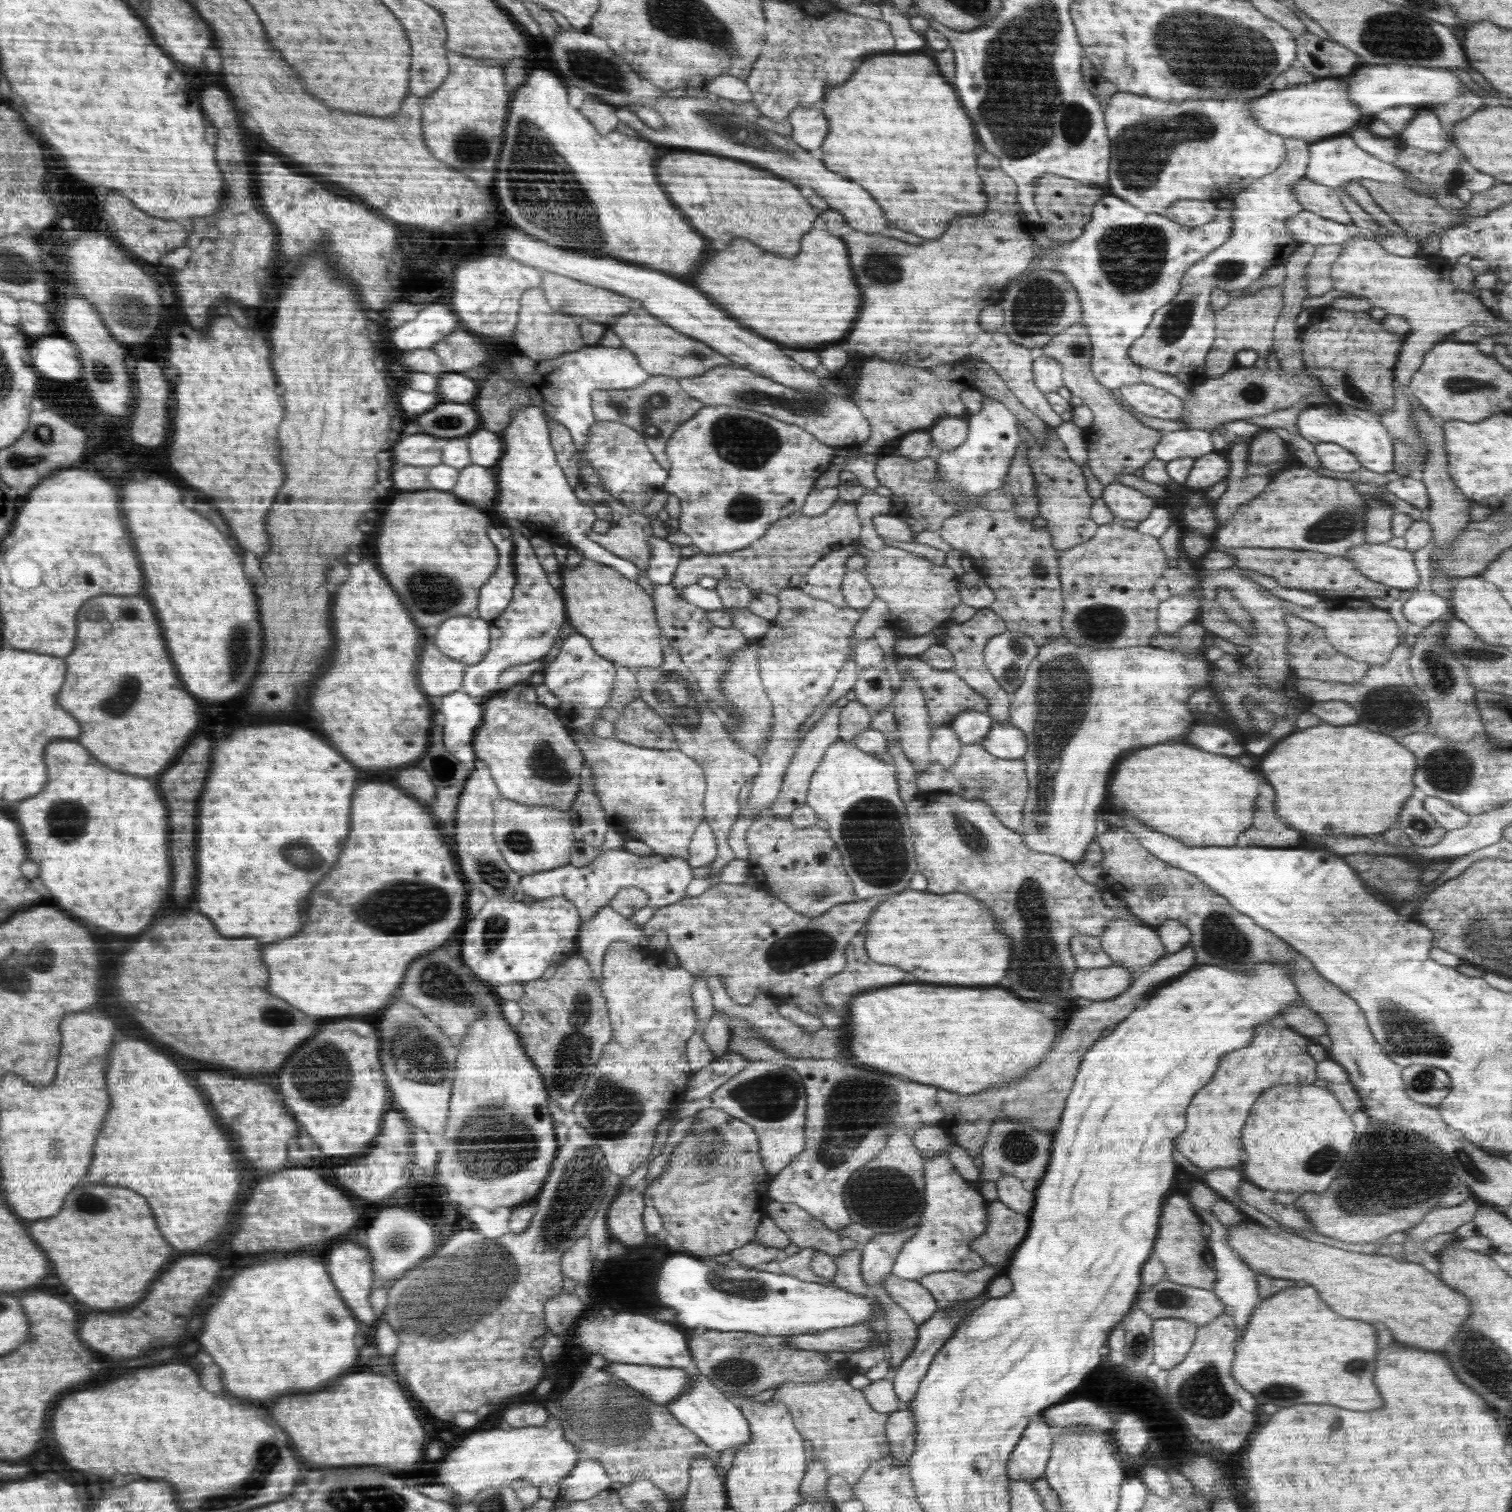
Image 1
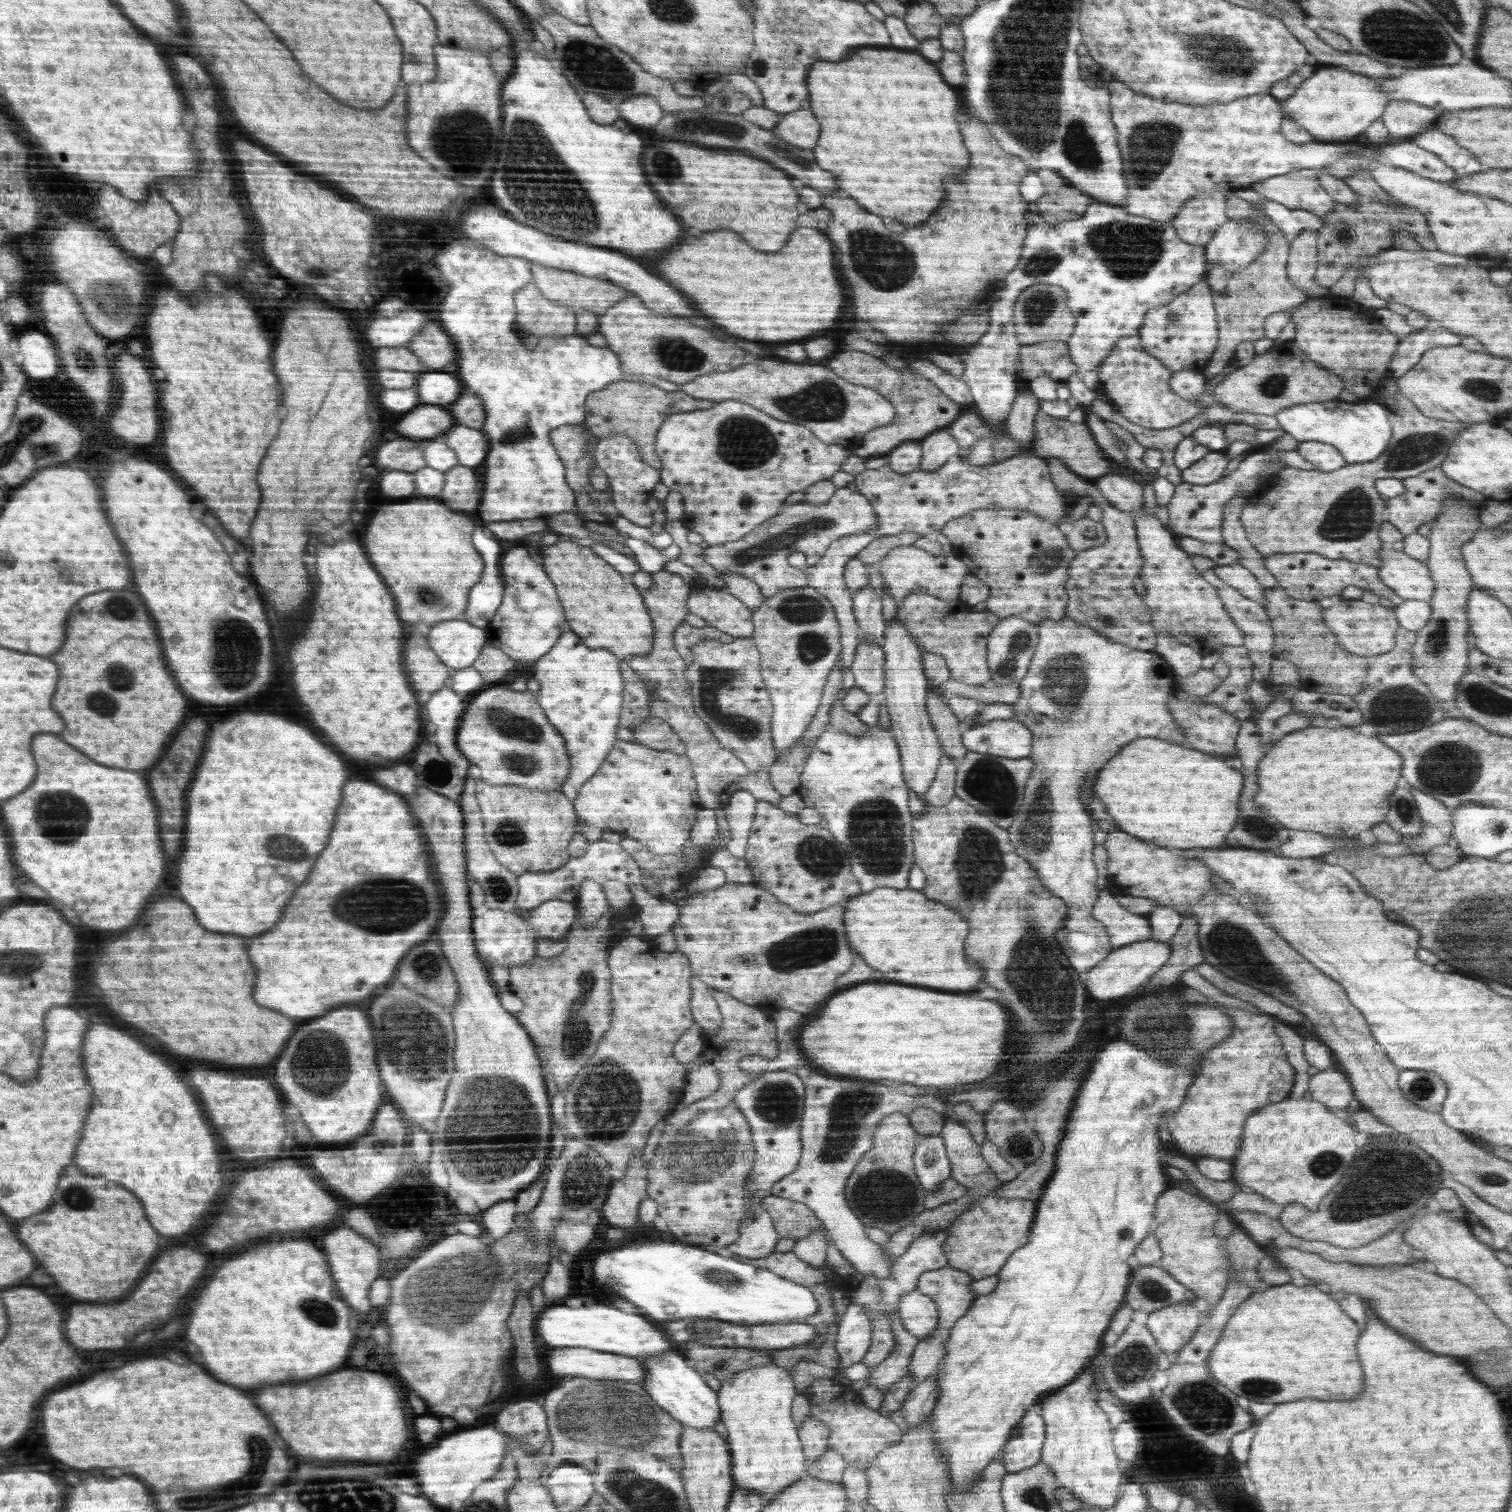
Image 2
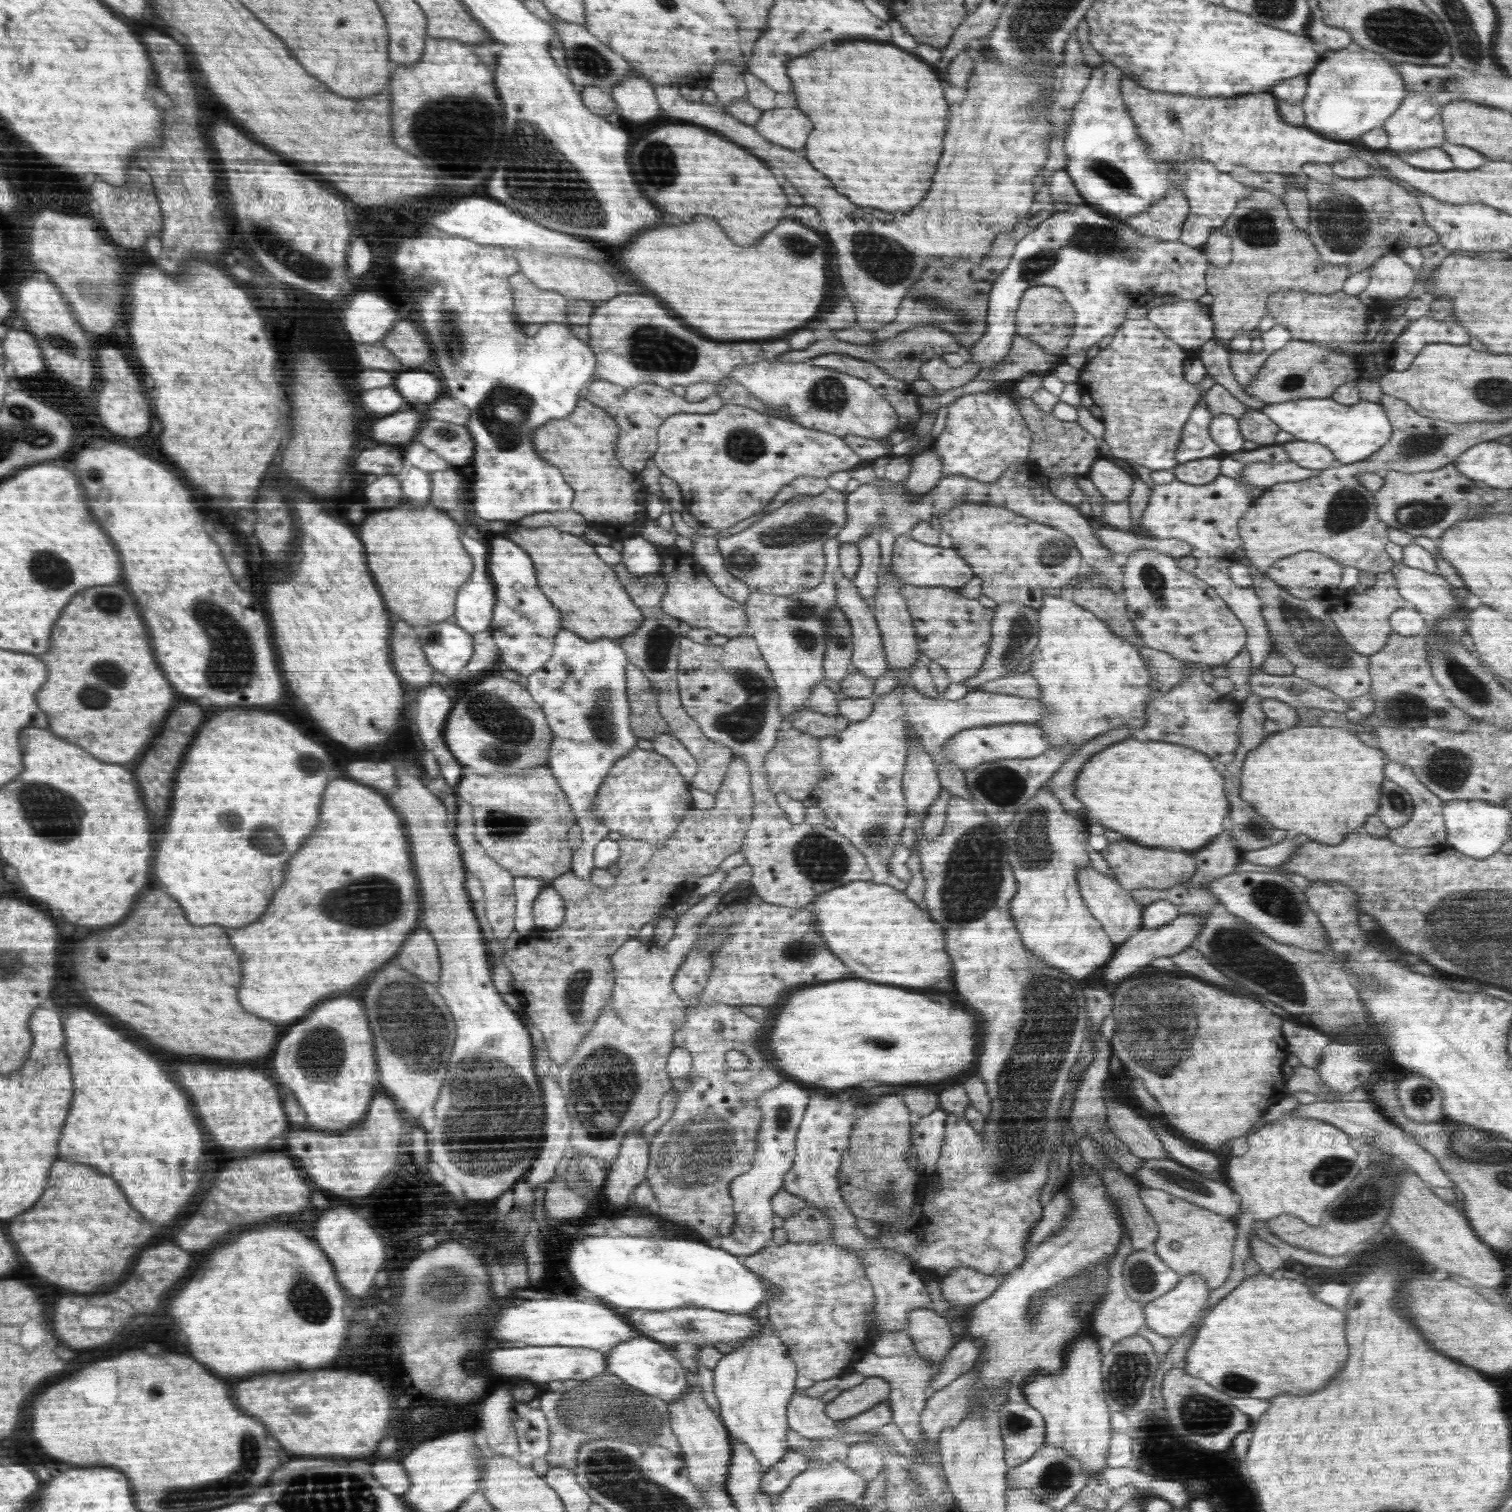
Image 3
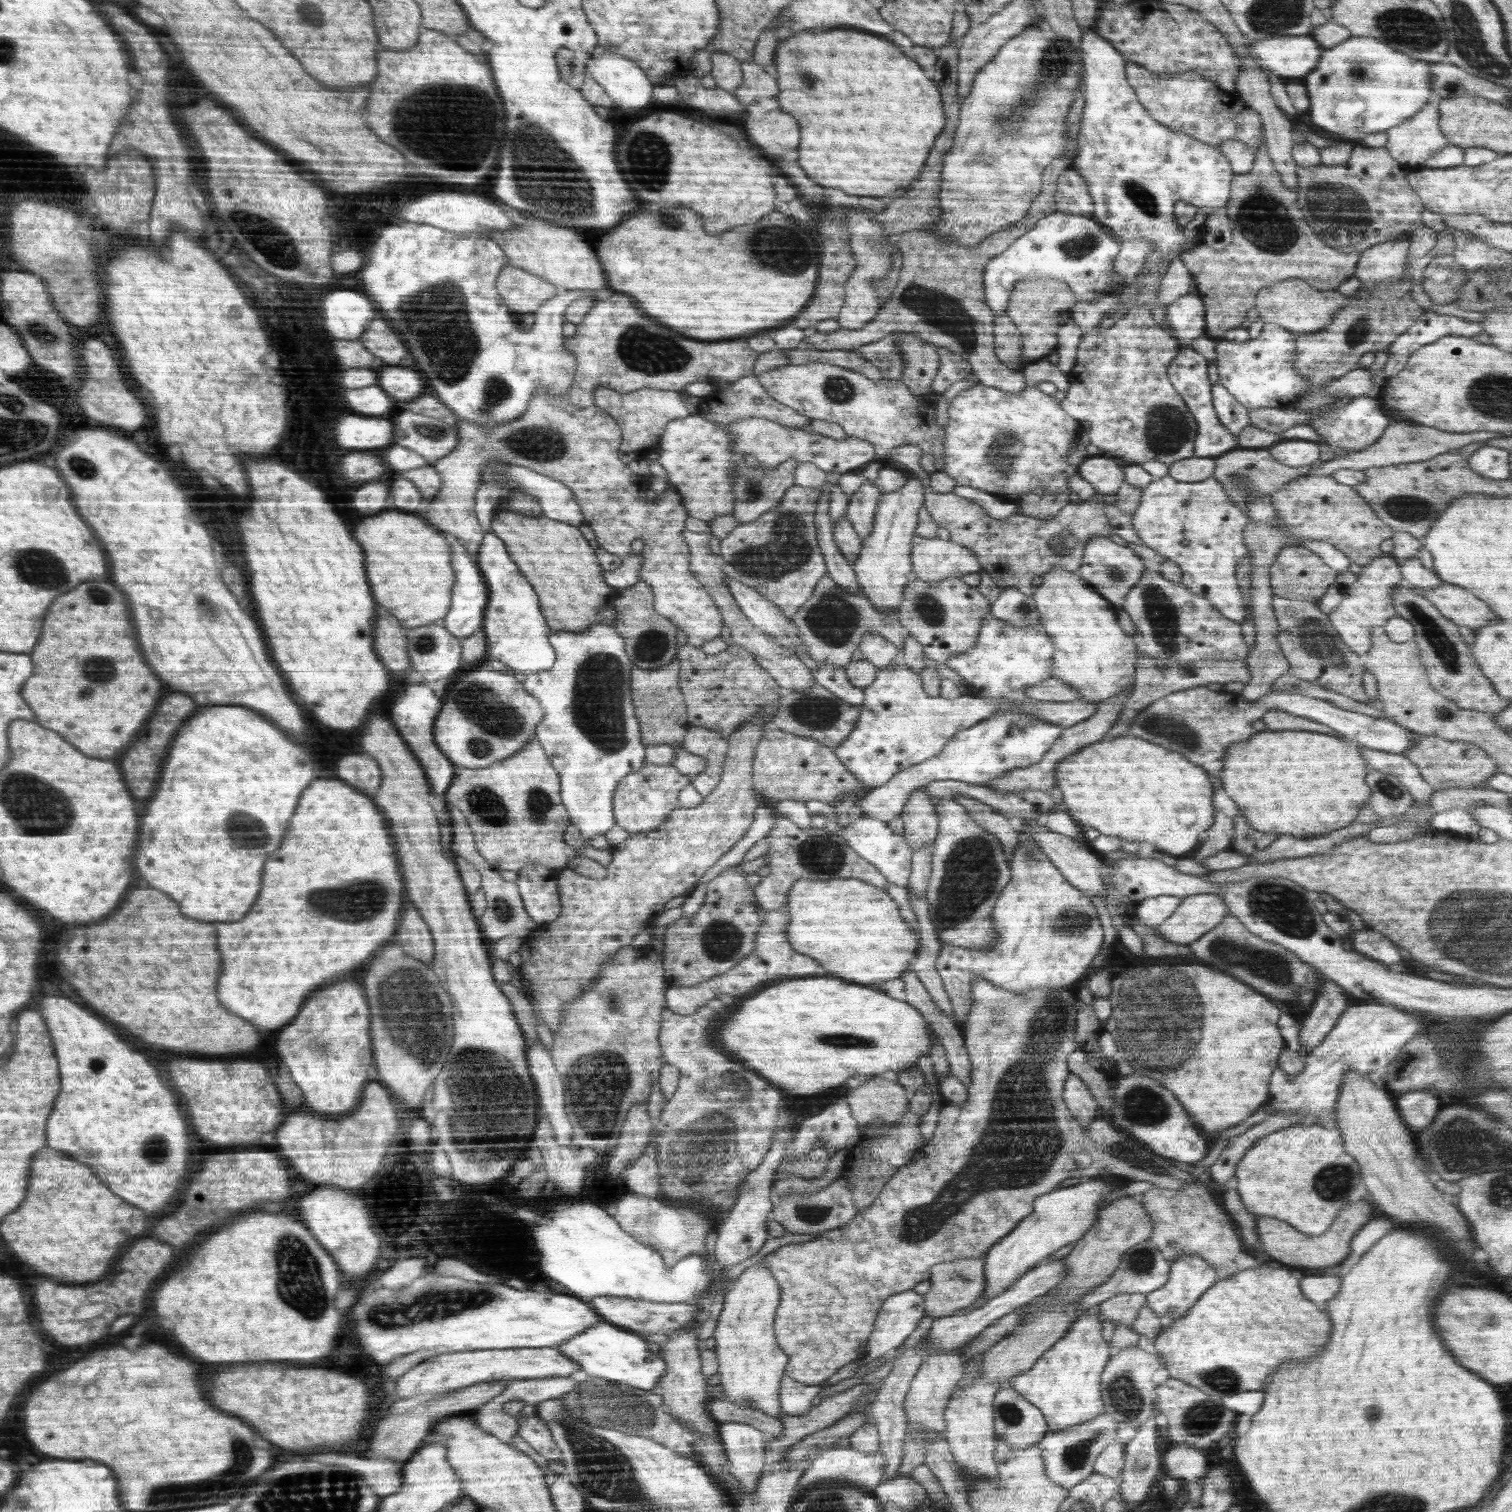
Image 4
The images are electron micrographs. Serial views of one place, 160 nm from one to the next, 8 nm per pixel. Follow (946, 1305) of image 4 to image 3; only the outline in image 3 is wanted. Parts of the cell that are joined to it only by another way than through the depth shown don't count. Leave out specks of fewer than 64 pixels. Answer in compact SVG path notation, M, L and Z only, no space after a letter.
M959 1268L941 1280L941 1295L949 1302L974 1305L990 1297L999 1288L1001 1281L1000 1276L982 1274L974 1268Z

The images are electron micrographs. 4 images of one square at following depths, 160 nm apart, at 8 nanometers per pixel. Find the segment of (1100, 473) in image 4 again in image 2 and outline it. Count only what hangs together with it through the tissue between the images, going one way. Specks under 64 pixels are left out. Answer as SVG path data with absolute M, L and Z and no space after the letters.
M1116 473L1105 474L1094 480L1094 485L1114 508L1122 510L1122 512L1134 514L1144 504L1143 486L1122 475Z

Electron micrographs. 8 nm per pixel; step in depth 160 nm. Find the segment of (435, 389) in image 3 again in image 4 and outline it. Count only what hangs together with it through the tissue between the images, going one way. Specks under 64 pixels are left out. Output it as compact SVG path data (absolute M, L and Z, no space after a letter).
M388 366L378 372L378 384L380 388L387 392L394 400L414 400L428 394L429 388L424 384L422 376L410 368L402 366Z

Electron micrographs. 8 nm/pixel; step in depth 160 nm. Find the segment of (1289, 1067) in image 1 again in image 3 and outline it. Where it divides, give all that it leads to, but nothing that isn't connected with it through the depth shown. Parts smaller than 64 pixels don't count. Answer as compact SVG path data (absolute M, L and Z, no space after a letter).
M1150 969L1146 972L1140 972L1136 976L1132 975L1125 981L1118 983L1118 988L1114 992L1114 1010L1111 1012L1115 1018L1114 1034L1110 1040L1113 1049L1114 1058L1119 1058L1125 1070L1130 1075L1142 1078L1146 1090L1155 1098L1162 1108L1163 1120L1166 1124L1170 1124L1170 1128L1178 1135L1186 1140L1194 1140L1200 1146L1204 1146L1208 1151L1215 1152L1222 1148L1230 1139L1245 1135L1259 1120L1264 1116L1270 1106L1278 1104L1284 1096L1286 1096L1286 1081L1283 1068L1285 1062L1289 1058L1289 1044L1286 1042L1281 1026L1283 1019L1276 1014L1272 1014L1266 1006L1262 1006L1260 1002L1234 994L1230 988L1220 988L1214 984L1208 984L1208 981L1199 979L1198 977L1184 975L1175 971L1164 971L1160 969Z

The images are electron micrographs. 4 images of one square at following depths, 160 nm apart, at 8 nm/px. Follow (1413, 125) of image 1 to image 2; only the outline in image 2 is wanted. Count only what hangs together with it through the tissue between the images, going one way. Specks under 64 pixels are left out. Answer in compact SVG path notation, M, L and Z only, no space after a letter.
M1434 124L1433 126L1434 128L1430 128L1430 130L1427 128L1418 138L1414 138L1414 144L1438 154L1450 168L1456 171L1458 177L1482 172L1480 162L1476 160L1474 154L1470 154L1470 150L1458 146L1454 142L1454 138L1440 132Z

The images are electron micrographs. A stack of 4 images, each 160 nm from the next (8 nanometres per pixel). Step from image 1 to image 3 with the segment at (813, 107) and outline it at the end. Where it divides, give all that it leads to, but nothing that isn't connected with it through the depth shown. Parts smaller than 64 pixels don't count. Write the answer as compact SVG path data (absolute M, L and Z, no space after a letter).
M776 108L763 111L753 124L759 136L787 149L799 150L806 144L814 124L798 108Z

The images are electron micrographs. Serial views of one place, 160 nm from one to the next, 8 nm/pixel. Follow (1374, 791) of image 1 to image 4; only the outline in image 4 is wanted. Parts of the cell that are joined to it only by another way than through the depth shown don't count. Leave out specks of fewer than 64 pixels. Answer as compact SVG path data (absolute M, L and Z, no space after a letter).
M1264 731L1260 733L1253 733L1252 738L1248 742L1238 742L1232 744L1226 750L1226 758L1222 758L1222 770L1216 774L1216 777L1222 782L1222 788L1226 790L1226 794L1238 804L1240 814L1244 814L1248 824L1254 830L1262 832L1274 832L1278 835L1294 835L1295 837L1315 837L1316 835L1325 835L1329 832L1338 830L1339 828L1348 826L1354 822L1357 817L1358 811L1362 805L1366 805L1367 800L1370 798L1371 790L1366 786L1366 776L1372 772L1371 768L1364 762L1360 756L1360 748L1348 741L1340 740L1341 737L1326 736L1326 734L1312 734L1307 731Z

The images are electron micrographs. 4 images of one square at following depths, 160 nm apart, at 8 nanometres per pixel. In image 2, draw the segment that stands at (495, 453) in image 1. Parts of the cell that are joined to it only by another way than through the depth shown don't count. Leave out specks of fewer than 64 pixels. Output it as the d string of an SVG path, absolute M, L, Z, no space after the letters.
M459 425L443 432L443 439L448 448L453 450L455 457L462 466L477 467L489 454L489 437L482 430Z

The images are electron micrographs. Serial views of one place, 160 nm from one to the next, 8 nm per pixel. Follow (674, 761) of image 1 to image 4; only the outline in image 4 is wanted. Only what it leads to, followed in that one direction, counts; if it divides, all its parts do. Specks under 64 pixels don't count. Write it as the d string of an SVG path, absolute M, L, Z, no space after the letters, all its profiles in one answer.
M645 762L636 773L624 778L615 790L614 816L616 824L629 833L648 833L657 829L678 808L682 789L691 784L690 779L671 764Z

